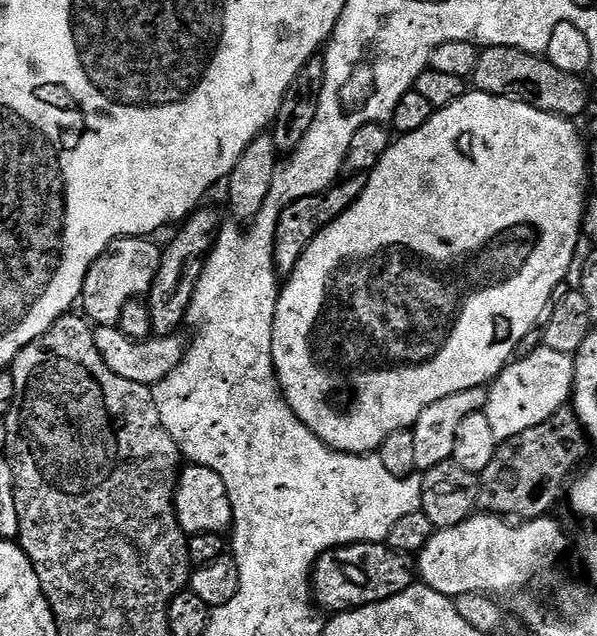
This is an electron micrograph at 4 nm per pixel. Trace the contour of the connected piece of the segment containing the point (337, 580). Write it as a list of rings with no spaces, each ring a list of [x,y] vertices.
[[[388,543],[346,544],[344,548],[332,548],[317,559],[311,573],[311,596],[322,609],[325,607],[329,614],[336,614],[383,602],[410,588],[414,580],[415,568],[410,557],[390,548]]]

